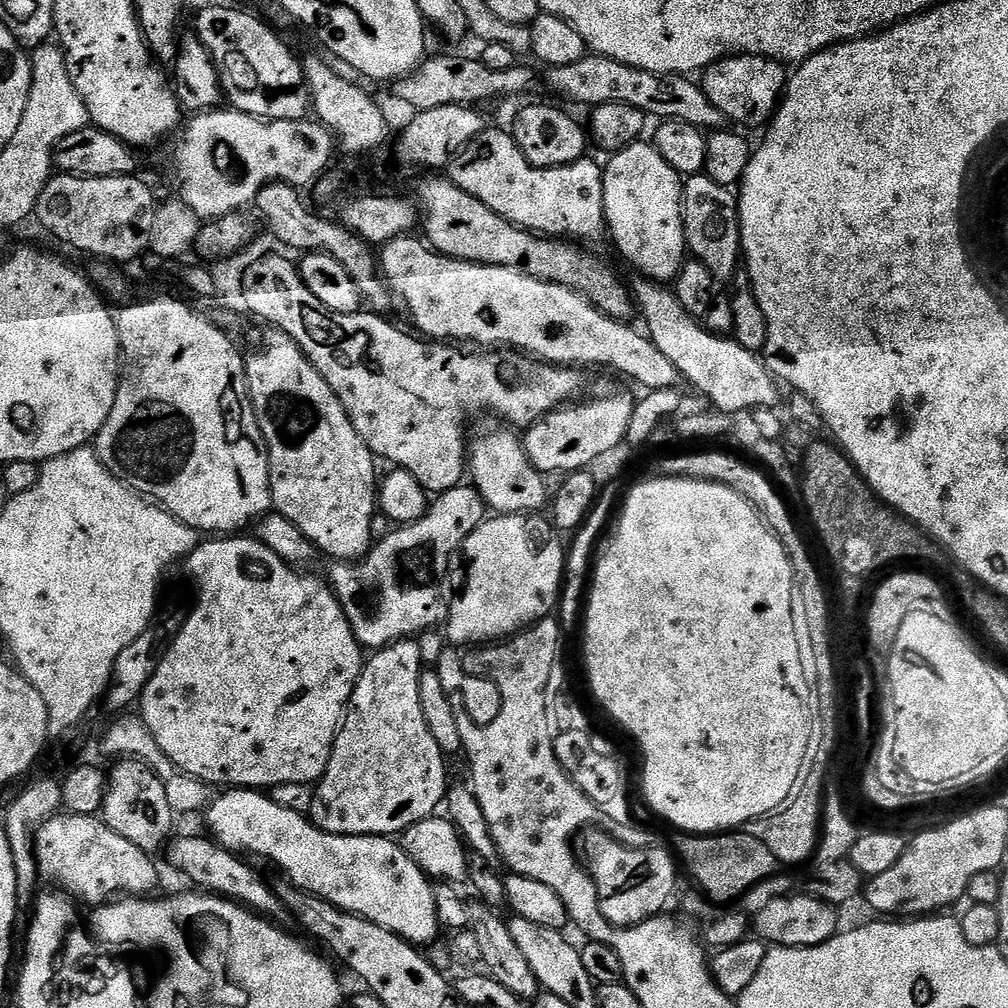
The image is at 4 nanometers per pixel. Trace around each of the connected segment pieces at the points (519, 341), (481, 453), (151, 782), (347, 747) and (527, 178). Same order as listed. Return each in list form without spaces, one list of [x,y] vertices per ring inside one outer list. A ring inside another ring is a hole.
[[[412,234],[399,236],[383,245],[378,252],[378,267],[389,292],[398,304],[408,308],[408,316],[413,324],[411,327],[421,337],[432,342],[463,342],[484,350],[515,350],[545,364],[557,366],[597,364],[600,368],[613,368],[614,371],[637,380],[648,392],[681,387],[682,377],[674,362],[670,362],[670,358],[666,358],[666,354],[662,354],[662,350],[658,350],[658,346],[654,346],[654,342],[643,331],[635,332],[634,329],[627,328],[624,320],[610,318],[593,306],[582,293],[567,288],[565,284],[552,284],[549,280],[528,276],[517,268],[454,260],[451,256],[440,255],[423,239],[420,241],[416,238]]]
[[[504,428],[498,429],[497,432],[488,432],[485,436],[478,437],[476,441],[475,439],[471,441],[470,451],[466,456],[466,468],[470,473],[470,480],[472,476],[471,483],[480,491],[480,497],[493,513],[536,512],[543,504],[545,507],[550,500],[543,486],[542,474],[530,462],[523,439],[515,431]]]
[[[124,758],[113,764],[116,765],[112,769],[107,769],[104,785],[104,824],[110,826],[114,834],[122,834],[122,838],[134,842],[134,846],[146,850],[149,854],[156,854],[173,835],[174,813],[170,806],[170,798],[166,798],[164,781],[157,778],[147,764],[135,758]]]
[[[415,639],[397,640],[394,644],[389,644],[387,648],[379,649],[372,661],[363,665],[358,679],[352,689],[350,707],[342,720],[342,727],[337,731],[336,738],[332,742],[328,753],[328,765],[323,776],[315,785],[312,794],[312,807],[310,809],[310,819],[313,824],[329,832],[331,836],[387,836],[389,838],[399,837],[414,822],[422,822],[433,815],[436,807],[443,805],[446,800],[448,772],[444,769],[446,754],[441,751],[438,742],[434,742],[434,734],[426,726],[426,718],[422,714],[422,702],[420,701],[420,673],[422,665],[420,663],[420,646]]]
[[[489,127],[482,134],[478,134],[478,138],[474,138],[474,142],[470,142],[459,154],[448,163],[446,169],[447,179],[457,184],[462,190],[466,190],[466,194],[470,194],[474,198],[478,198],[478,202],[482,202],[486,206],[490,206],[490,210],[494,210],[494,214],[498,214],[502,218],[506,218],[511,224],[516,224],[519,228],[524,228],[528,232],[534,232],[549,238],[571,238],[576,242],[588,242],[584,240],[600,240],[605,239],[606,225],[604,222],[604,173],[601,165],[596,165],[589,158],[581,158],[575,160],[573,164],[568,164],[564,168],[536,168],[524,157],[522,150],[516,145],[516,139],[512,137],[511,131],[504,130],[499,132],[498,129]]]

